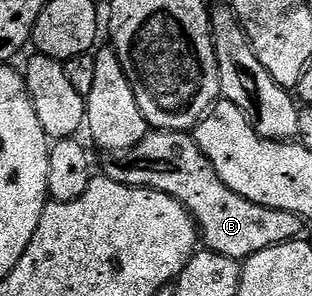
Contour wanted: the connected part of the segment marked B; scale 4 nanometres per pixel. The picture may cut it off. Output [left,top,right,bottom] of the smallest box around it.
[102,131,273,262]

